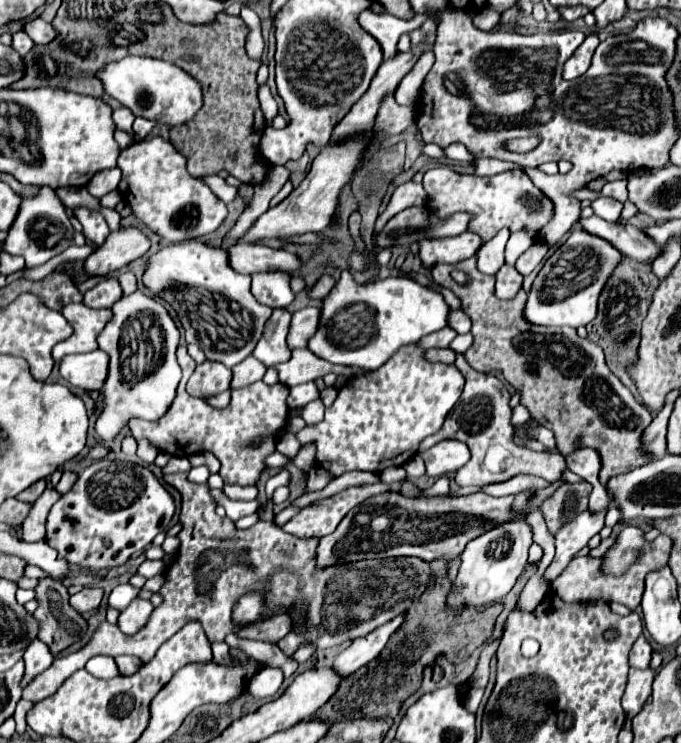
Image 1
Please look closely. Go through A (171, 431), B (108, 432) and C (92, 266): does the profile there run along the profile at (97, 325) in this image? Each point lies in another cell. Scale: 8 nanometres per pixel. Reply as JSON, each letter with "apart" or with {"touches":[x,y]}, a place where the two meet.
{"A":"apart","B":{"touches":[103,328]},"C":"apart"}

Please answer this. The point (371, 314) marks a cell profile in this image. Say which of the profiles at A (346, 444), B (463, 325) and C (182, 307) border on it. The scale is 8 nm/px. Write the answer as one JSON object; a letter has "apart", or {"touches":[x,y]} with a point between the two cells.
{"A":{"touches":[392,355]},"B":{"touches":[449,318]},"C":"apart"}

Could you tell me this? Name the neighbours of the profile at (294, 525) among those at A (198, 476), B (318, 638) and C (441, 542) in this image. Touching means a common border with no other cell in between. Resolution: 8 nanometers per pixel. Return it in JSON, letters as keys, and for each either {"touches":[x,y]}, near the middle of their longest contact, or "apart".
{"A":"apart","B":{"touches":[298,536]},"C":{"touches":[350,510]}}

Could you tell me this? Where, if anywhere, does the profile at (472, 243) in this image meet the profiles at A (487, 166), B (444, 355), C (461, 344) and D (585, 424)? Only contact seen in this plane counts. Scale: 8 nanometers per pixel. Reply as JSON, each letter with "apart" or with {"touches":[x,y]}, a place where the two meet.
{"A":"apart","B":"apart","C":"apart","D":{"touches":[453,264]}}

